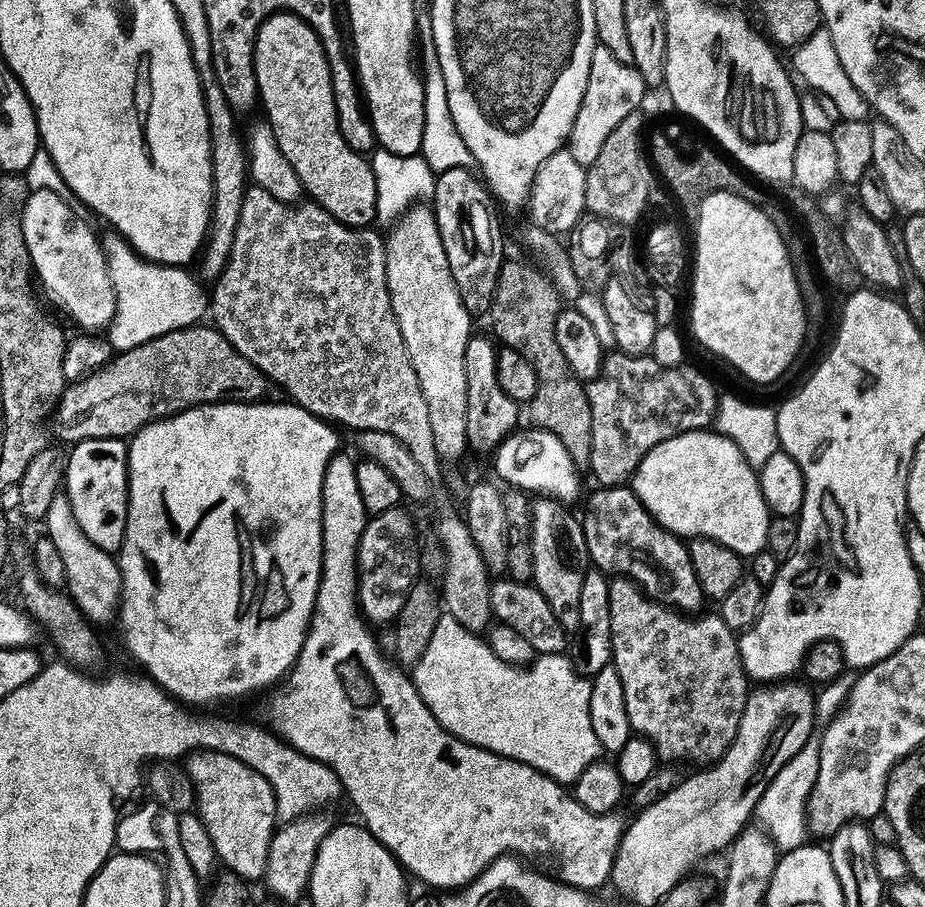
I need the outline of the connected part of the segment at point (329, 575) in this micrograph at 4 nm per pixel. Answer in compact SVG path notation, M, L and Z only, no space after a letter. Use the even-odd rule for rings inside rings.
M337 454L330 458L322 478L322 550L324 553L322 554L322 566L320 567L320 585L314 602L312 621L308 627L302 650L296 659L296 665L288 671L282 687L276 690L281 690L281 692L273 691L271 693L273 696L268 700L269 722L267 721L267 723L270 725L271 731L281 737L284 743L296 748L302 754L316 759L332 770L340 780L343 795L345 797L348 795L349 802L356 807L357 814L361 816L359 819L362 821L363 827L368 829L368 833L387 846L405 873L412 875L413 872L422 883L429 884L432 888L460 890L456 888L466 887L471 880L478 879L477 881L479 881L485 875L486 869L499 856L505 854L515 854L517 857L531 862L537 869L543 870L547 875L559 880L562 884L569 884L572 888L593 890L592 888L600 888L603 884L607 885L610 880L609 876L616 848L619 846L620 838L625 832L625 821L620 821L616 814L596 816L593 812L581 806L571 791L565 790L557 780L551 780L546 774L534 770L534 766L526 766L522 762L499 756L485 748L467 744L466 741L460 740L454 734L447 732L436 721L434 714L430 714L426 702L422 702L418 690L412 685L411 675L401 665L393 662L389 657L388 661L380 653L380 648L376 645L375 638L372 637L373 629L361 616L360 606L356 598L356 551L360 545L364 528L368 525L370 514L366 510L366 506L362 506L362 494L358 491L357 461L344 455Z

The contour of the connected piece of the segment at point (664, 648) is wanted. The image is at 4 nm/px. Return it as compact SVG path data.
M627 576L609 579L608 589L610 590L610 638L612 639L611 667L615 668L618 678L622 682L622 698L626 702L629 729L635 735L643 736L644 739L650 741L656 747L656 755L661 761L685 760L688 764L696 764L692 766L715 764L734 742L735 735L738 733L739 720L742 718L743 708L746 706L750 691L750 681L748 675L744 673L744 667L740 661L737 633L732 632L730 626L726 626L726 622L722 622L719 614L712 614L712 616L685 614L650 599Z

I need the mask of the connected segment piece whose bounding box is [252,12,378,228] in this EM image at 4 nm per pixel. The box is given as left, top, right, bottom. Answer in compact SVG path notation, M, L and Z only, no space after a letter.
M275 12L273 16L264 19L258 30L252 61L259 107L268 111L266 119L274 130L274 138L278 138L278 147L282 154L286 154L290 166L294 166L294 174L298 174L305 193L315 204L325 208L346 226L366 228L375 225L378 220L375 174L372 173L371 163L361 153L350 150L350 146L346 146L346 138L342 138L336 113L332 71L324 53L324 44L316 31L293 12Z

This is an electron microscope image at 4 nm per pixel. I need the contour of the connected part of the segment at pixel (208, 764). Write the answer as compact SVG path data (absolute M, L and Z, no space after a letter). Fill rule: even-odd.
M197 749L185 757L182 766L194 786L196 813L211 838L221 865L224 864L227 871L245 881L259 881L266 871L269 846L278 822L277 800L273 787L262 774L250 769L244 762L218 751Z

